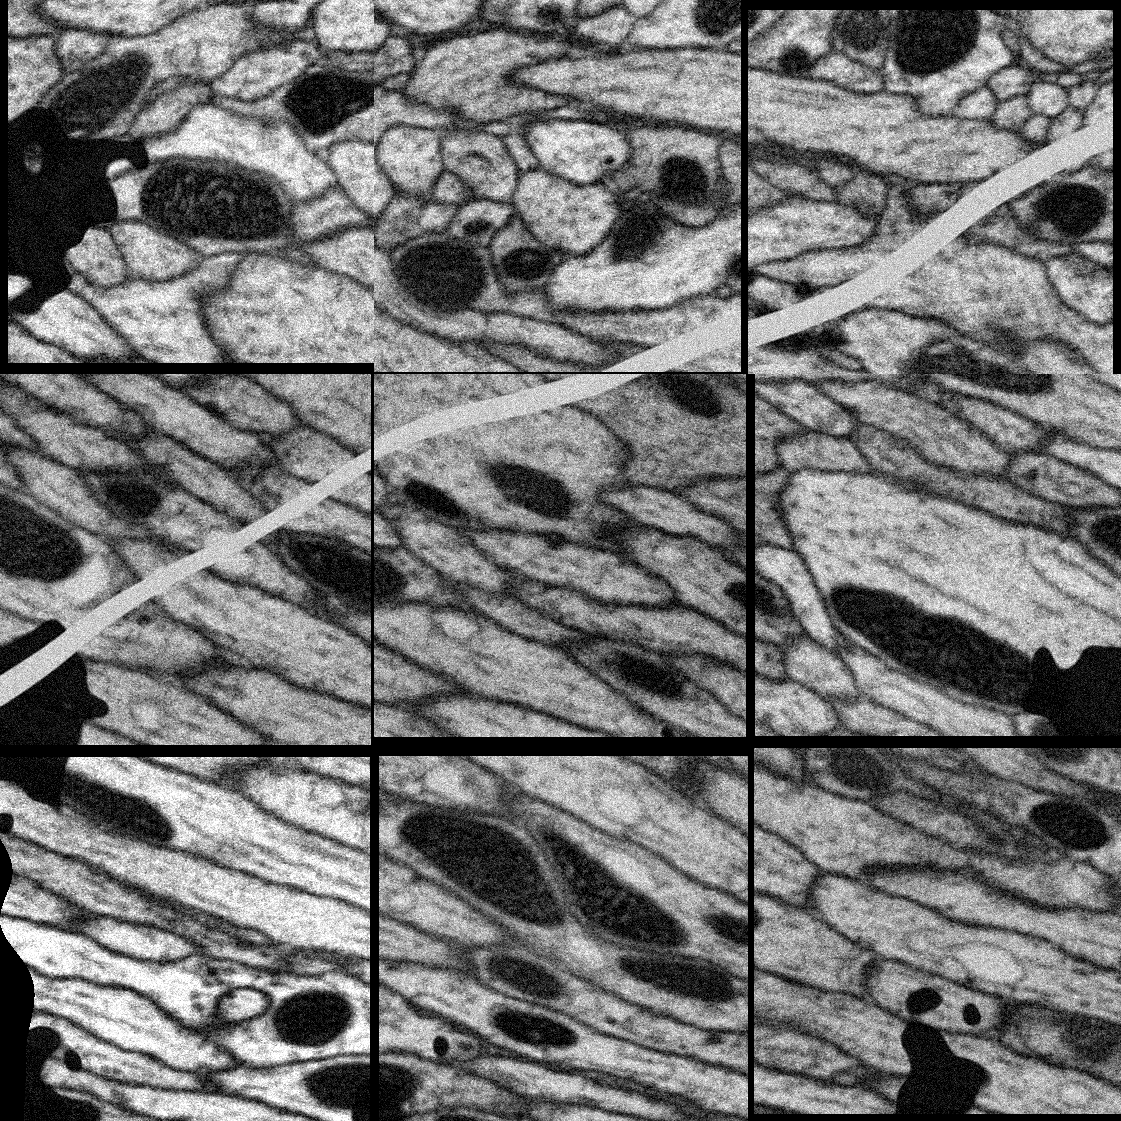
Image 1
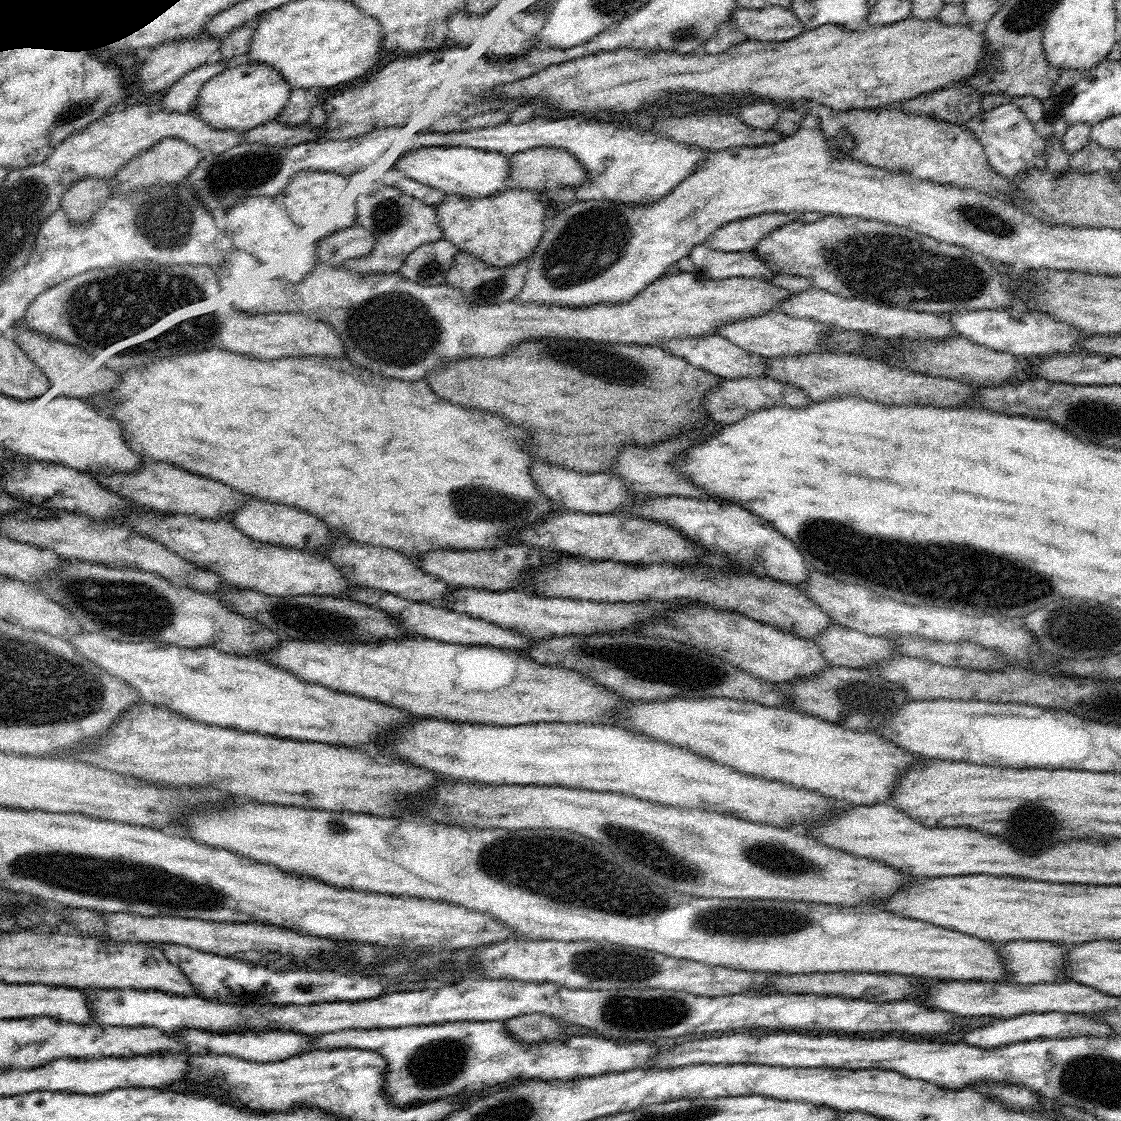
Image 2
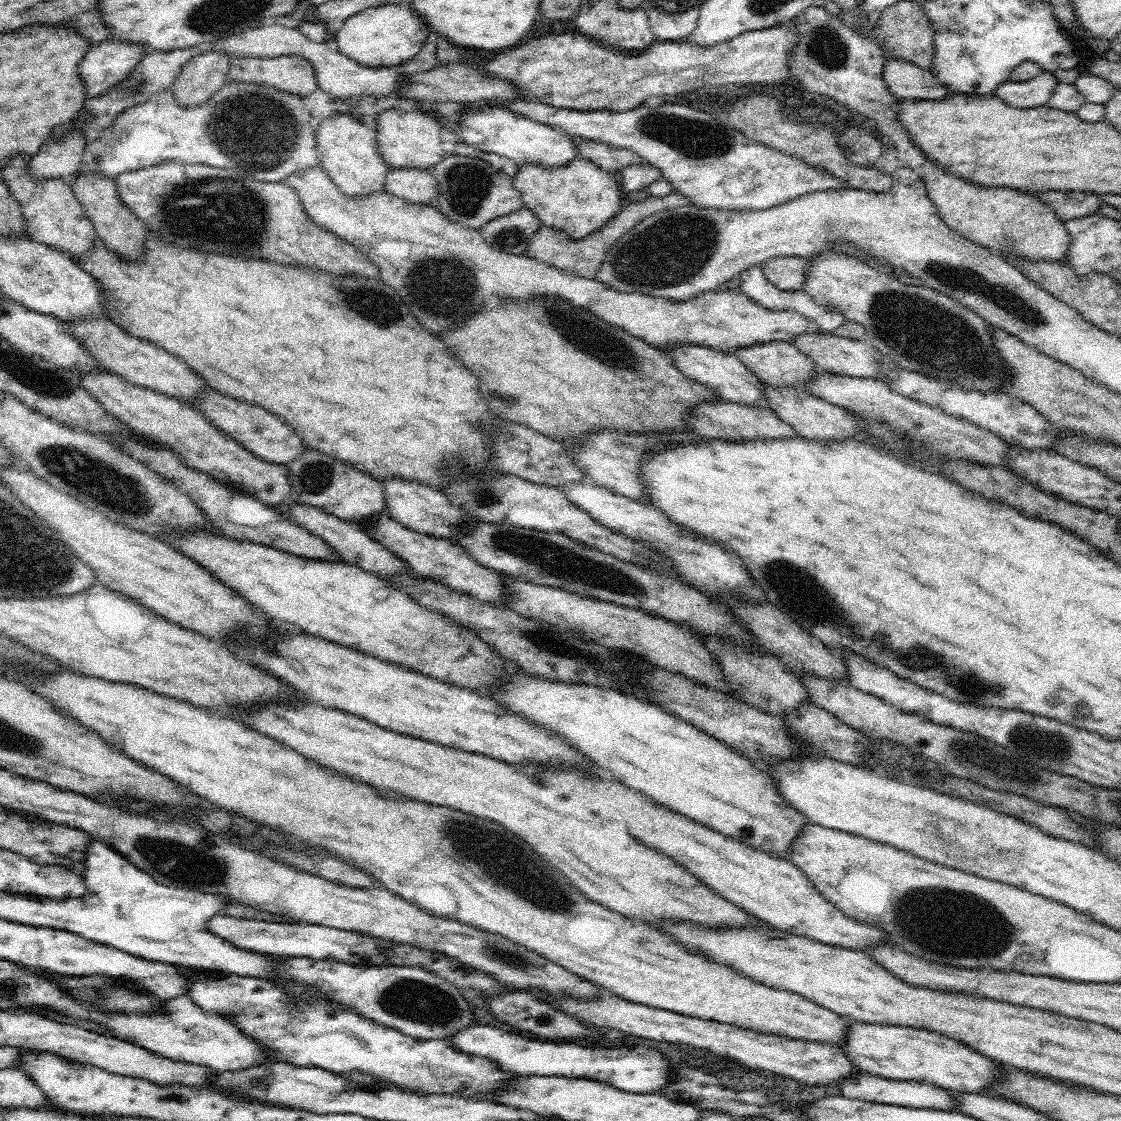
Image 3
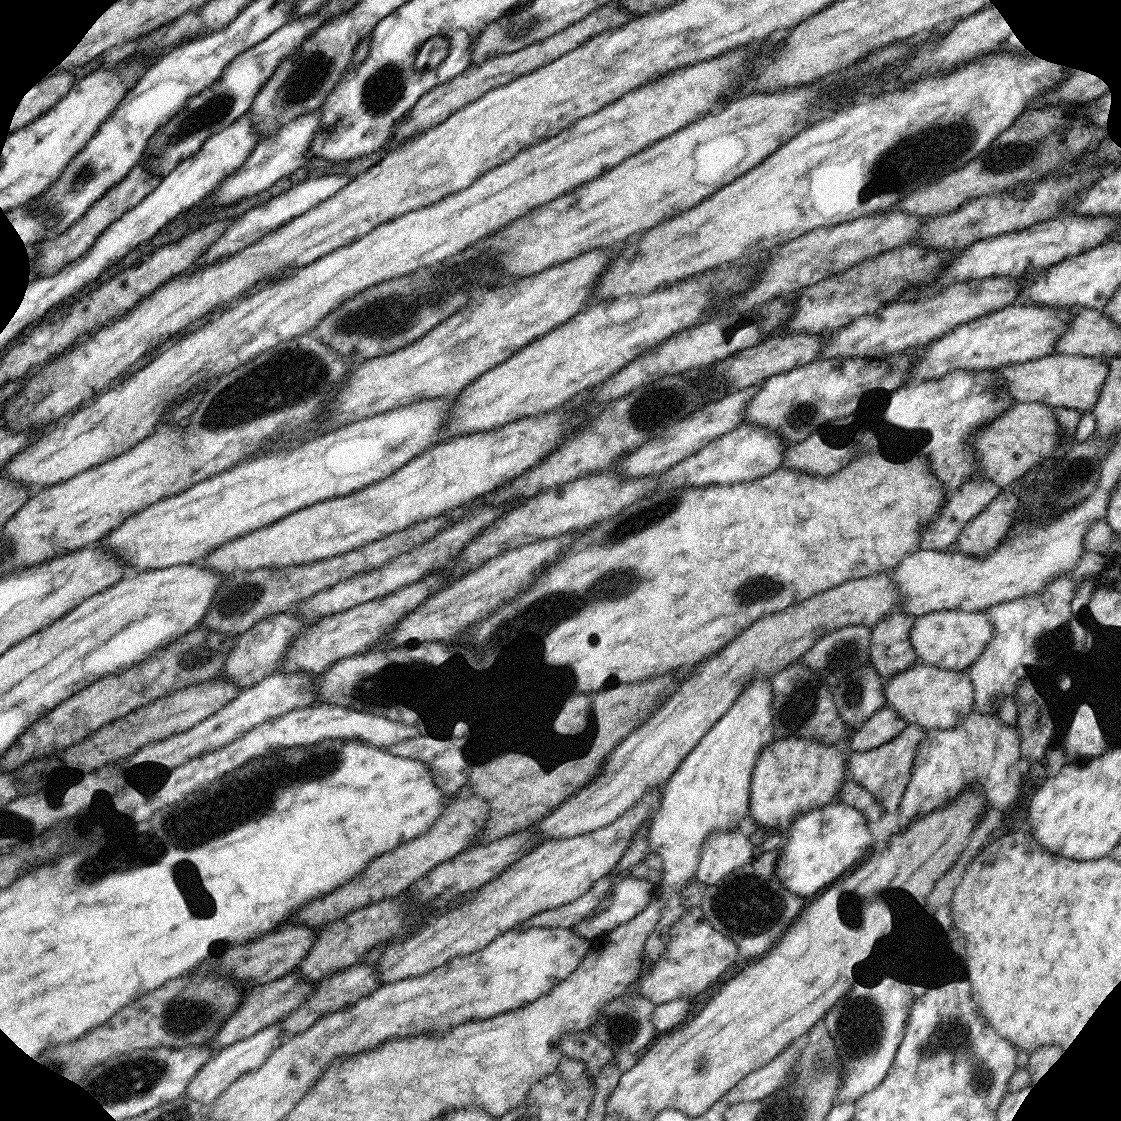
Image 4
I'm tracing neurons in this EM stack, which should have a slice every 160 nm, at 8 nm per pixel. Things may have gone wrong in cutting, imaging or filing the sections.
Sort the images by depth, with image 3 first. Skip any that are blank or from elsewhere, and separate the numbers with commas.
3, 2, 1, 4

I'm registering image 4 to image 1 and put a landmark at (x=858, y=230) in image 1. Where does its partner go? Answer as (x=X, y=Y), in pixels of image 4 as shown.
(x=613, y=1010)

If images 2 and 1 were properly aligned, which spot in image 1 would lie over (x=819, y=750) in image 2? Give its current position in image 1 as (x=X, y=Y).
(x=770, y=798)

